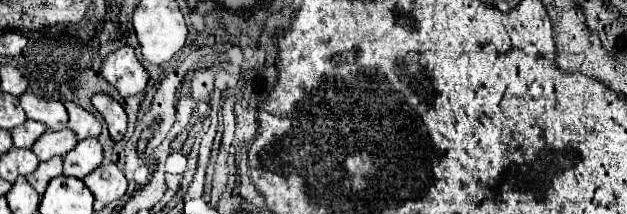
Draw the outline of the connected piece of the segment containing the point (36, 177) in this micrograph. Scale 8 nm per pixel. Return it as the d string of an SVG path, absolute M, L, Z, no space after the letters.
M56 156L52 160L46 160L46 162L40 162L40 166L26 176L26 180L36 188L36 192L42 196L48 182L54 178L54 176L60 176L62 174L62 158Z

